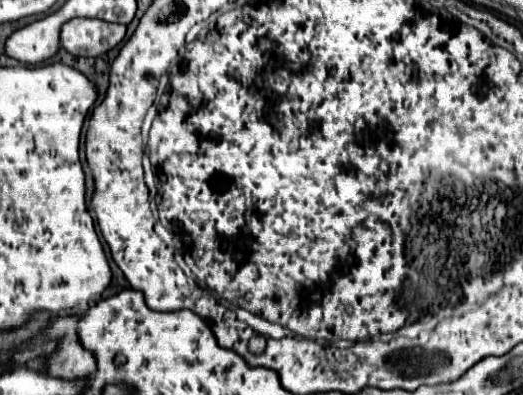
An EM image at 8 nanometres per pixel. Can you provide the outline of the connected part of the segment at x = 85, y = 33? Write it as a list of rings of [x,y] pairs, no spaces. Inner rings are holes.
[[[71,19],[61,27],[61,47],[79,57],[99,57],[125,37],[125,25],[101,19]]]

